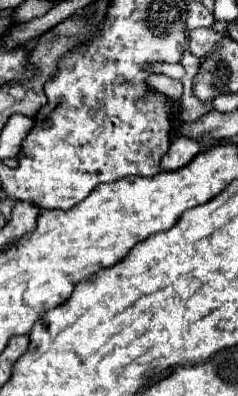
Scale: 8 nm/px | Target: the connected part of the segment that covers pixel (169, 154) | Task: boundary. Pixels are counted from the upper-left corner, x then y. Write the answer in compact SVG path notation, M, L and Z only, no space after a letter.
M178 137L176 141L170 143L170 149L164 153L160 165L162 171L178 171L184 165L188 165L200 151L200 143L188 139L188 137Z

